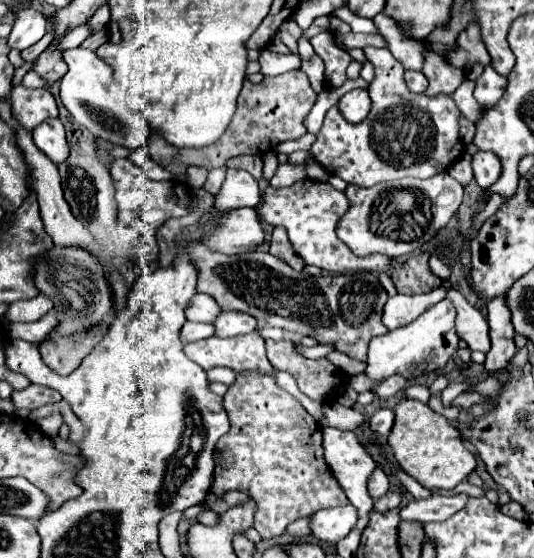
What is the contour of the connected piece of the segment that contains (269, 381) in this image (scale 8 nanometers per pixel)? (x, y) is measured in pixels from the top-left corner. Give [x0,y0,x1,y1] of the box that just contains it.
[209,373,347,539]

